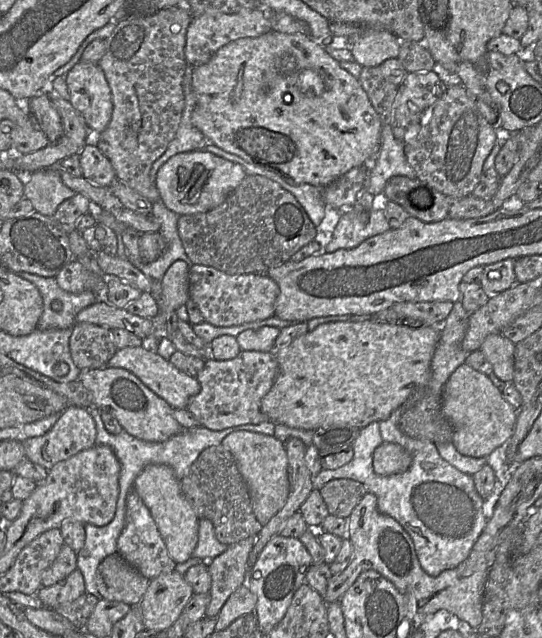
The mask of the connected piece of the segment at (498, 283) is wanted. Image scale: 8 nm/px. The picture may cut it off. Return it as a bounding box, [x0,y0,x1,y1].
[480,258,516,299]

